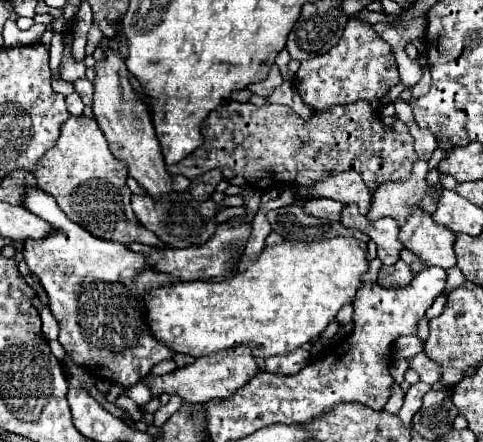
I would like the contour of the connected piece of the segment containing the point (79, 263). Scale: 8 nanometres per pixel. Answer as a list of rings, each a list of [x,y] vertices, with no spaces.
[[[25,185],[21,205],[53,225],[53,233],[43,239],[25,241],[25,263],[39,277],[49,295],[49,309],[59,321],[59,343],[67,355],[91,375],[121,385],[135,385],[149,375],[153,365],[173,359],[173,351],[163,347],[149,331],[143,295],[145,291],[169,285],[169,277],[145,273],[141,253],[133,253],[121,243],[93,237],[87,229],[73,223],[39,187]]]

